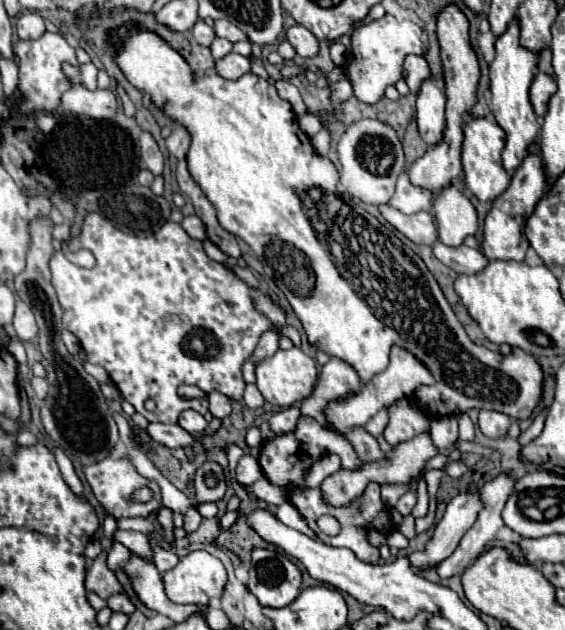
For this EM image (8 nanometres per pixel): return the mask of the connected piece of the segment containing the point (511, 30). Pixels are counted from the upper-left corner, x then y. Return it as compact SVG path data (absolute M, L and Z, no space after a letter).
M513 20L507 28L507 32L497 38L495 42L495 60L489 68L489 80L491 80L491 112L497 120L497 124L505 130L507 138L505 138L505 148L501 152L503 158L503 168L513 174L521 162L527 158L529 148L533 146L537 132L541 130L541 124L537 122L537 114L533 112L533 106L529 102L529 88L535 76L535 66L537 66L537 56L533 52L529 52L527 48L519 46L519 24L517 20Z

